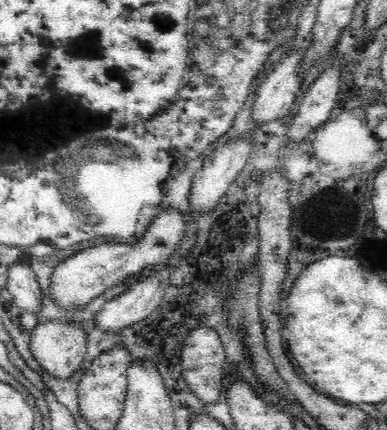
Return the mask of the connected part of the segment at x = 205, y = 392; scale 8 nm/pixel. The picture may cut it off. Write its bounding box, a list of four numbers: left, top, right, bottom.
[180,327,225,403]

